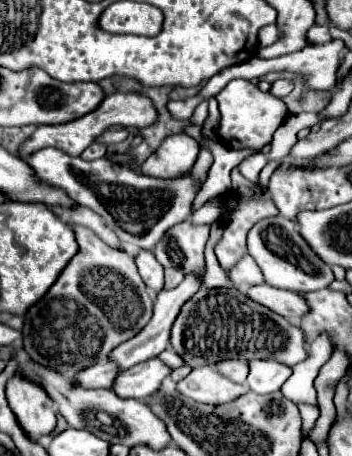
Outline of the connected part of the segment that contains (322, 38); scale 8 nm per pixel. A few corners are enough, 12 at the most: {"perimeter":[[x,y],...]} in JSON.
{"perimeter":[[312,26],[306,32],[308,44],[330,42],[328,26]]}

